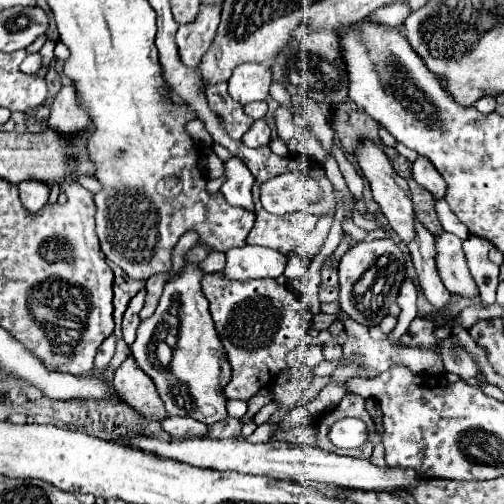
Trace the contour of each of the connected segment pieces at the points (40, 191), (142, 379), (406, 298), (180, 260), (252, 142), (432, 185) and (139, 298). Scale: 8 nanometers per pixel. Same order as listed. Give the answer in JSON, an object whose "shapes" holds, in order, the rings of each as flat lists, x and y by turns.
{"shapes":[[[22,181,18,185,20,189,20,199,22,199,22,205,30,211,30,213,38,213,46,201,48,201,48,195,50,195,50,187,42,181]],[[132,357,116,369,114,387,118,393,122,393,122,397,126,397,126,403,138,409,138,413,150,417,152,421,164,421,166,409,162,409,162,399,158,397,154,381,150,381,150,377,138,369]],[[406,279,400,287,400,293,398,293,398,305,402,309,402,313,398,315,398,325,396,329,388,335,388,339,396,339,396,337,402,337,406,331,408,331,408,325,412,323,412,319,416,319,416,285,412,279]],[[189,231,185,233,176,244,176,249,174,249,174,259,172,259,172,263,174,263,174,267,172,267,172,271,176,271,176,269,180,269,182,265,184,265,184,257,187,251,189,251,192,247,194,247,198,242,198,234,195,231]],[[264,119,254,121,254,125,248,129,248,133,242,137,244,145,248,147,262,147,270,143,270,127,266,125]],[[426,157,416,159,416,163,412,165,412,177,422,189,430,191,434,199,444,199,446,183,444,183,442,175,434,169,434,165]],[[140,291,128,305,126,313,124,313,124,321,122,321,122,331,124,331,124,341,126,345,130,345,134,339,136,339,136,329,140,325,140,309,144,305,144,291]]]}

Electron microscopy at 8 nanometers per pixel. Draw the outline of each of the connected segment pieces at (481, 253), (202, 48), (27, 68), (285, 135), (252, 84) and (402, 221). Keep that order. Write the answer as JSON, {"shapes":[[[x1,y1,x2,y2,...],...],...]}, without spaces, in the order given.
{"shapes":[[[470,235,468,239,462,241,462,249,464,249,466,261,468,261,468,269,478,285,478,293,480,293,482,303,486,307,494,305,496,287,500,281,498,281,498,265,494,265,488,259,488,251,492,249,490,241]],[[202,5,200,15,194,23,180,25,176,33,176,43,180,49,180,59,188,67,198,67,202,55,214,41,216,27,220,21,220,7,218,5]],[[32,53,32,55,28,55,24,61,22,61,22,65,20,65,20,69,22,69,22,73,36,73,38,69,40,69,40,53]],[[280,105,278,111,276,111,276,129,278,129,278,137,282,137,282,141,290,141,294,137,294,115,284,107]],[[244,63,238,65,228,79,228,93,240,105,262,101,268,97,270,89,270,67,262,63]],[[360,139,360,145,356,145,358,151,354,151,356,161,364,173,364,177,368,179,370,187,372,187,372,195,374,201,380,205,380,211,384,213,384,217,388,219,390,227,400,235,402,241,412,241,414,239,414,209,412,209,412,199,410,199,410,189,406,179,402,179,394,169,390,159,386,157,386,153,382,151,380,145,376,145,370,139]]]}

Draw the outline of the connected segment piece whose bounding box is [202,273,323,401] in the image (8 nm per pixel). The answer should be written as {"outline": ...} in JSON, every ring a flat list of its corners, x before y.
{"outline":[[212,273,202,279,202,293,210,303,210,313,216,325,216,331,224,343,228,353,228,361,232,365,232,381,226,385,224,393,228,399,248,401,260,389,266,389,274,383,276,375,286,369,286,355,296,347,321,345,317,338,310,334,312,313,310,309,302,309,302,301,284,285,278,285,274,279,248,279,248,281,230,281,222,273]]}

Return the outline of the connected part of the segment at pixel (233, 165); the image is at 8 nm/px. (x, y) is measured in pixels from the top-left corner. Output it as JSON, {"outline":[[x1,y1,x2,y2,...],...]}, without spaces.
{"outline":[[234,157,230,161,224,163,226,165,226,177,228,181,222,185,222,195,226,197,226,201,230,205,242,207,246,211,254,211,254,201,252,201,252,185,254,185,254,177,250,173,250,169,246,169,246,165]]}

